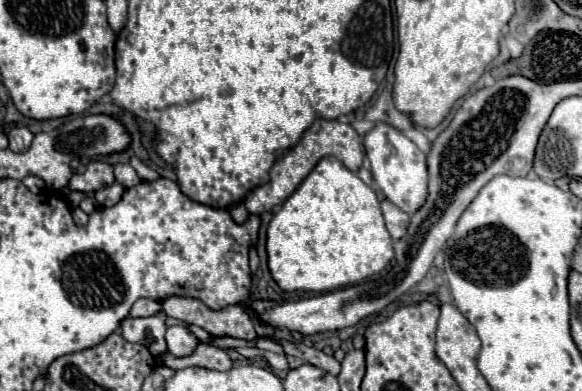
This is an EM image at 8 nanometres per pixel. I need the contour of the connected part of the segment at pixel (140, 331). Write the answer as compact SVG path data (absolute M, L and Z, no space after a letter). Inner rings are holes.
M155 313L153 317L125 317L121 321L121 335L131 343L147 345L151 353L165 353L165 313ZM147 335L153 337L153 343L147 341Z

